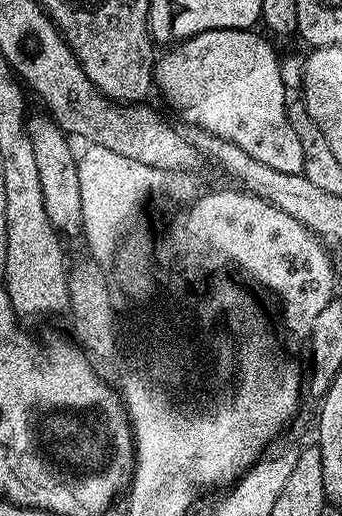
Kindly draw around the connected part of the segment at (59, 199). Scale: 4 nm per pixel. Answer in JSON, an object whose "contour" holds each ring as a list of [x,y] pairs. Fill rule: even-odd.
{"contour":[[[45,112],[38,113],[26,122],[26,138],[32,143],[36,154],[36,167],[40,171],[40,188],[44,190],[44,207],[52,219],[52,227],[63,238],[83,236],[80,180],[77,171],[78,161],[72,157],[68,148],[67,133],[54,122],[54,118]]]}

